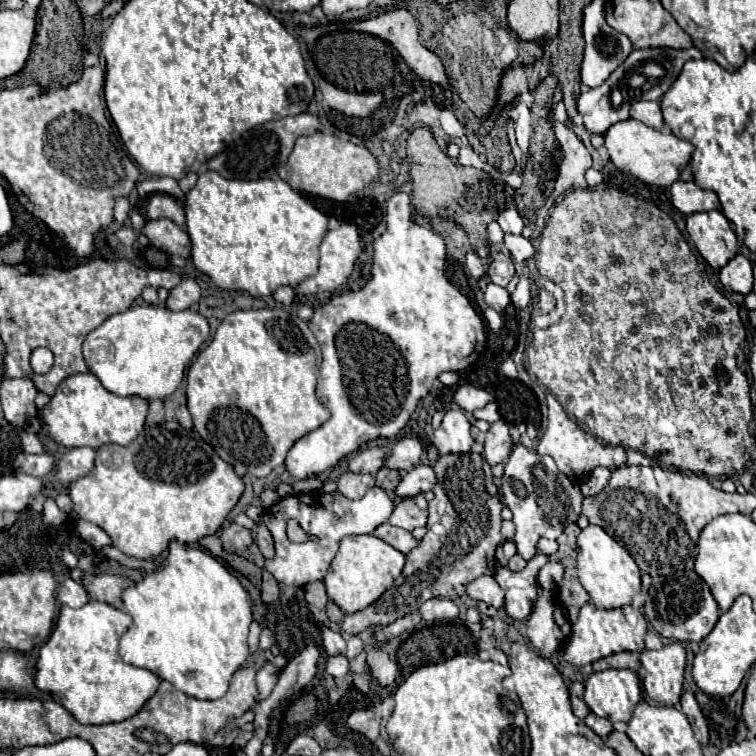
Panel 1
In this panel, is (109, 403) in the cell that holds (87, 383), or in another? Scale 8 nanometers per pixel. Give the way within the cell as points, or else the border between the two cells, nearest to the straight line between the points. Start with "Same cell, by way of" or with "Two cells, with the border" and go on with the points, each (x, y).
Same cell, by way of (98, 396)

